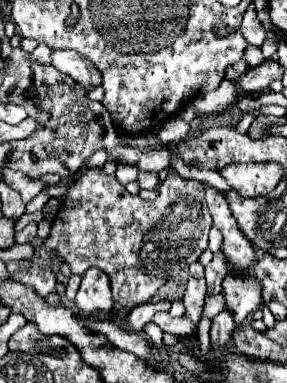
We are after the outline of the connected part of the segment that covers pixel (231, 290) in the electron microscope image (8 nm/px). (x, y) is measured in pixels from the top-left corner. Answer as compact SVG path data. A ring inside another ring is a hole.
M228 274L222 282L222 288L226 296L226 308L234 314L236 326L240 326L248 314L264 304L262 284L256 282L252 274L246 274L246 278L238 278L238 274Z

